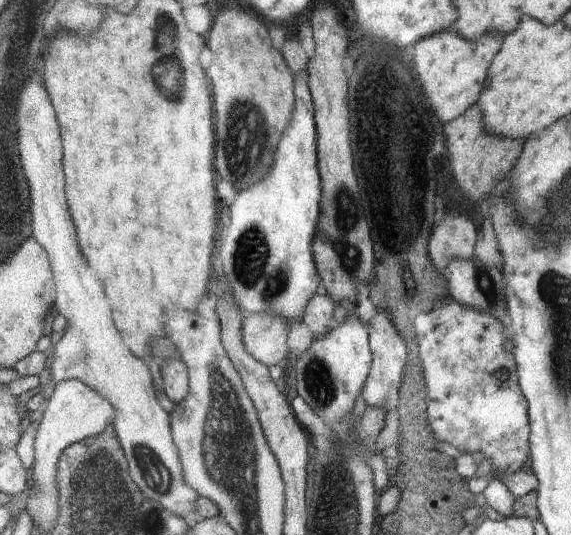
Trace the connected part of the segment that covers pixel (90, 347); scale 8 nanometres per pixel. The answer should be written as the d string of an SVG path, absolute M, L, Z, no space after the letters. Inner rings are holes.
M37 69L20 93L18 126L22 167L35 191L35 237L51 253L55 279L59 279L59 309L69 319L69 329L55 351L53 375L58 384L65 380L80 379L93 385L115 406L114 426L122 439L130 470L147 500L160 503L165 509L184 517L193 509L198 493L187 485L183 475L179 447L173 438L171 415L155 399L153 383L143 358L136 356L125 343L115 325L111 303L105 295L105 283L93 273L81 243L77 225L67 201L65 155L63 155L62 125L50 96L46 80Z

